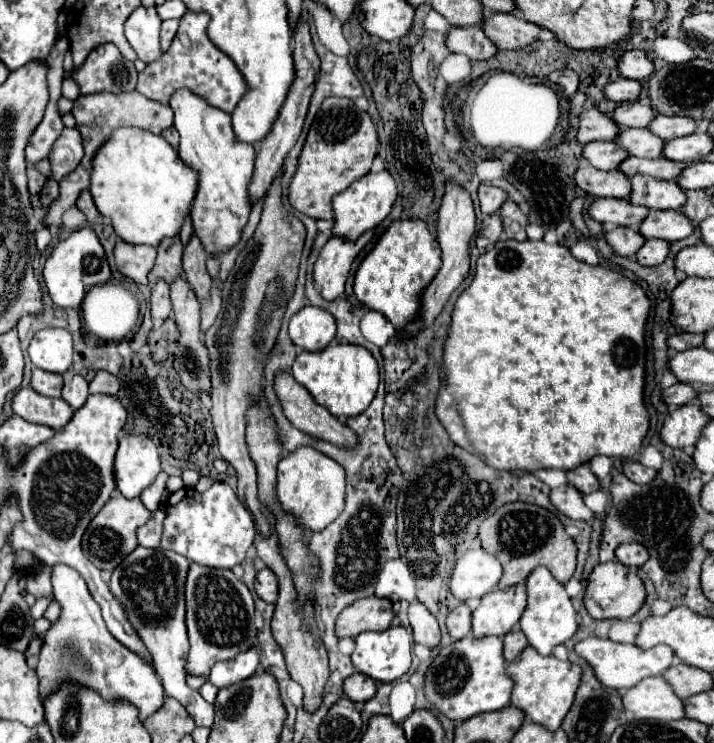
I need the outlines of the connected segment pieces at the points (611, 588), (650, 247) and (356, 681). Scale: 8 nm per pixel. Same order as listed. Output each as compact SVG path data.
M617 560L595 566L589 576L587 590L585 590L585 606L587 606L589 614L597 620L603 620L603 618L627 620L635 612L641 610L641 606L645 604L645 598L647 598L647 592L645 592L643 580L637 574L629 572L629 568Z
M649 238L643 248L637 252L637 262L643 266L657 266L661 264L667 254L669 254L669 242L661 240L661 238Z
M353 674L353 676L349 676L349 678L345 680L343 690L345 690L345 694L349 696L349 700L361 704L361 702L371 700L371 698L377 694L377 684L375 684L375 680L371 680L369 676Z

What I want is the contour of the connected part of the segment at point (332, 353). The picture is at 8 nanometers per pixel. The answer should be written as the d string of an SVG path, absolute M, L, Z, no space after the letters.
M331 344L319 352L305 350L293 362L291 374L311 392L317 404L327 408L333 416L355 416L363 412L371 404L379 384L377 360L367 348L357 344Z

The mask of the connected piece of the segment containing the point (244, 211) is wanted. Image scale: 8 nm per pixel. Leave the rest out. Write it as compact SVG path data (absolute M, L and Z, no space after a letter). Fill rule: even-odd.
M175 90L169 104L175 112L173 124L181 136L179 156L187 166L199 172L199 188L191 208L195 236L201 240L209 258L221 258L221 254L241 242L243 228L247 226L251 214L253 202L249 184L255 168L255 148L239 142L233 144L231 116L213 108L205 98L193 94L191 90Z

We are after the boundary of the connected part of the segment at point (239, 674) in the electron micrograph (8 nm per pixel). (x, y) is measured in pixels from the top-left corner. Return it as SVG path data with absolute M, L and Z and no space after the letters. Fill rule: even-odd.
M249 648L247 652L241 652L239 656L235 656L229 662L219 662L211 668L209 680L217 686L217 688L225 688L227 684L235 684L239 680L245 680L247 676L253 676L257 672L259 666L259 654L257 648Z

